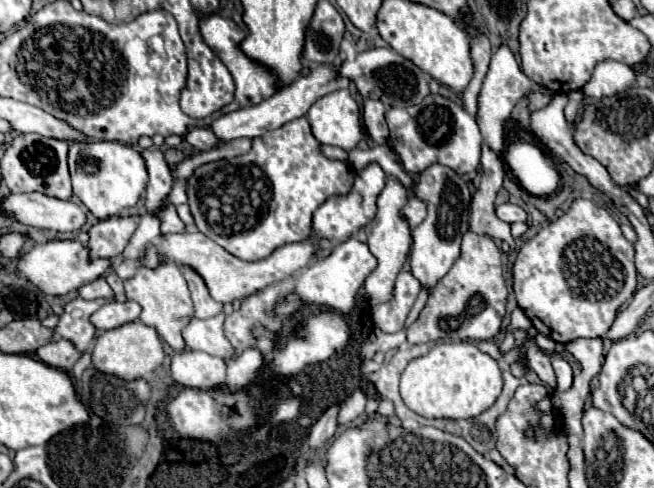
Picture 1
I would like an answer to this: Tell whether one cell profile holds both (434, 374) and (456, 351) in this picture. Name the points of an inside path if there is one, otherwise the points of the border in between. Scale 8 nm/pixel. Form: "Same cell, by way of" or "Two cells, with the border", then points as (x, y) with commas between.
Same cell, by way of (450, 367)

